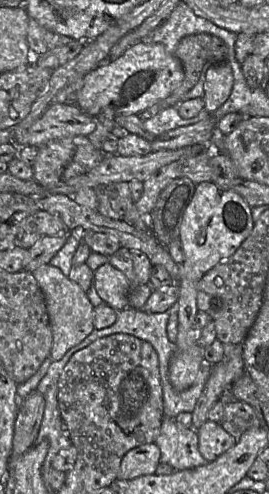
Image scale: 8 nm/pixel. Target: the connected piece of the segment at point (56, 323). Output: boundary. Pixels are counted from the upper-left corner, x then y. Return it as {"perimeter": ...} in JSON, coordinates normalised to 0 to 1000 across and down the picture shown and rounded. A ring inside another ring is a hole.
{"perimeter":[[[160,534],[119,551],[167,605],[193,668],[197,696],[186,713],[193,731],[219,731],[268,702],[301,694],[346,668],[349,619],[286,573],[264,569],[227,547]]]}

